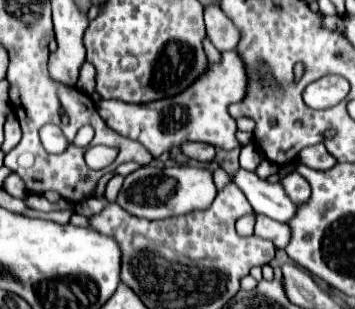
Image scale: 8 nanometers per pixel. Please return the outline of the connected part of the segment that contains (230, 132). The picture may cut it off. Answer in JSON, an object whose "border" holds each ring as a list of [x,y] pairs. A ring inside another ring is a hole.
{"border":[[[226,51],[222,53],[222,61],[218,65],[210,63],[208,71],[200,79],[196,79],[192,87],[188,87],[186,91],[182,91],[172,99],[160,99],[144,105],[124,103],[120,99],[114,101],[102,99],[96,105],[96,109],[100,111],[104,123],[112,127],[112,131],[142,143],[152,157],[160,157],[162,153],[170,151],[170,147],[180,147],[186,141],[202,141],[230,151],[242,145],[234,137],[236,121],[230,117],[228,105],[244,99],[246,85],[248,85],[248,77],[242,59],[238,57],[236,51]]]}

